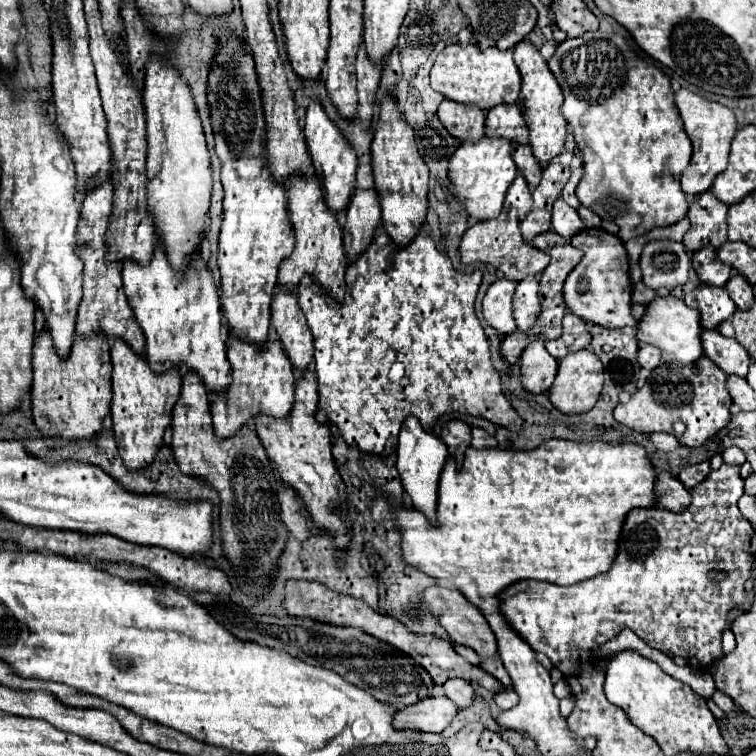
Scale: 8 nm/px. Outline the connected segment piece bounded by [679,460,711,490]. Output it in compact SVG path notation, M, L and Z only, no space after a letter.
M705 460L705 462L701 462L701 464L693 464L693 466L687 466L687 468L683 468L681 472L679 472L679 480L683 482L683 486L689 490L689 488L693 488L695 484L699 484L701 480L705 480L707 478L707 474L709 474L709 462Z

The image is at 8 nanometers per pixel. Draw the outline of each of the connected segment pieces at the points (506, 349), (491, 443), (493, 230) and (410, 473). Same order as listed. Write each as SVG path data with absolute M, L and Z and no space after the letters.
M515 330L513 334L507 334L507 336L505 336L505 340L503 340L503 344L501 344L501 352L503 352L503 356L507 358L507 362L515 364L529 342L531 342L531 334L521 332L521 330Z
M473 428L473 442L471 442L473 448L495 448L497 446L497 440L495 436L487 434L483 428Z
M517 174L517 178L513 180L503 210L497 218L493 220L483 220L477 222L475 226L467 228L467 232L463 234L459 252L461 252L461 262L463 264L471 264L471 262L485 262L485 264L493 264L497 270L501 270L509 280L523 280L527 274L539 274L547 268L549 264L549 254L541 252L539 248L523 242L519 224L525 218L525 214L531 210L533 206L533 198L531 198L531 190L523 178L523 174Z
M409 414L409 418L405 418L405 422L401 426L401 432L399 432L397 470L399 470L403 488L407 490L407 494L413 500L413 506L417 510L421 510L429 520L435 518L437 482L439 482L439 474L441 474L441 468L443 468L447 456L449 456L449 452L447 452L447 446L443 446L443 440L437 438L435 434L423 430L419 420L413 414Z

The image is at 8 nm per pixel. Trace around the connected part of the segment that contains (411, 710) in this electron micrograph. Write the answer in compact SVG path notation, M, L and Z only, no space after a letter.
M429 696L423 702L401 708L393 724L395 728L407 726L423 732L443 732L457 712L457 704L447 696Z

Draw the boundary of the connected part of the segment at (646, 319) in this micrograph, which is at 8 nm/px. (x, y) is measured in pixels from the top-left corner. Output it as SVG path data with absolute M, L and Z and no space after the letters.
M665 296L665 298L655 298L647 310L645 316L639 322L637 338L641 344L653 344L661 348L665 358L677 360L679 364L691 364L697 362L703 356L703 346L701 346L701 318L695 308L689 308L683 300L675 296Z

